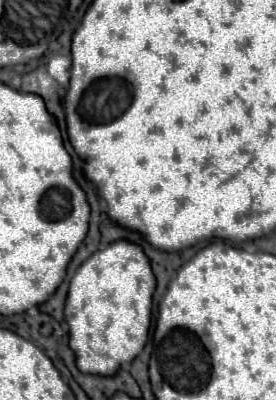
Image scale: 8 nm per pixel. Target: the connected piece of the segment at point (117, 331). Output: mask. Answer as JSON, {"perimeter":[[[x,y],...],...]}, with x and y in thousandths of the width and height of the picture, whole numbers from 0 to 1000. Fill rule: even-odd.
{"perimeter":[[[409,605],[380,625],[330,635],[272,680],[236,750],[236,805],[250,815],[250,870],[272,880],[272,910],[301,935],[409,940],[446,910],[482,905],[518,875],[547,815],[562,695],[518,625],[467,605]]]}

